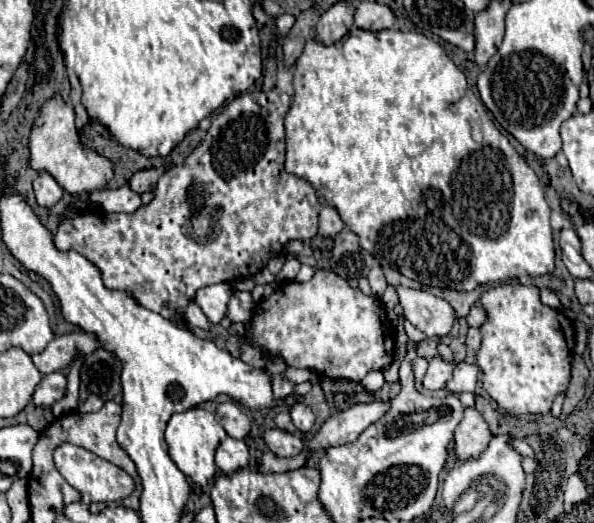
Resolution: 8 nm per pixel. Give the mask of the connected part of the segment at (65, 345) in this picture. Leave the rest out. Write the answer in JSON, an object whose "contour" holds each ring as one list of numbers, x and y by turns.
{"contour":[[87,332,57,336,57,338,51,340,51,344,41,354,33,356,33,364,37,366,37,370,43,376,47,376,51,372,67,368,73,362,77,350,81,350,87,356,95,348,99,348,99,338,91,336]]}

